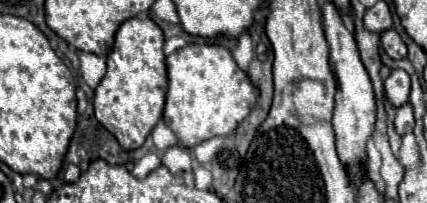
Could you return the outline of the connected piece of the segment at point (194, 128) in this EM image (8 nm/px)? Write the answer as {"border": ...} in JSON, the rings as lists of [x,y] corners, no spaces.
{"border":[[[191,43],[167,55],[167,77],[169,77],[169,85],[167,85],[163,121],[169,125],[169,129],[173,129],[181,147],[187,149],[215,135],[229,135],[251,113],[251,109],[257,103],[257,85],[253,85],[251,77],[243,69],[239,69],[231,51],[221,45]]]}

